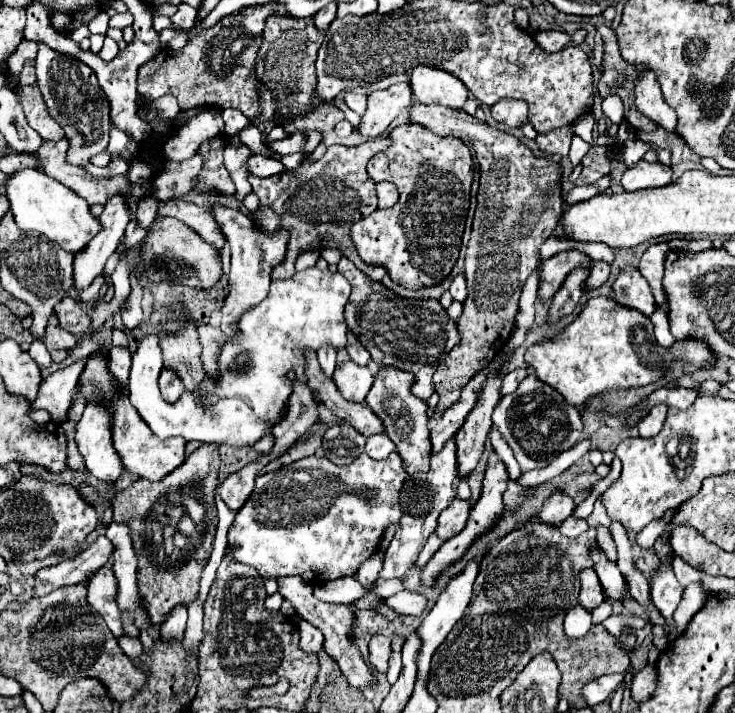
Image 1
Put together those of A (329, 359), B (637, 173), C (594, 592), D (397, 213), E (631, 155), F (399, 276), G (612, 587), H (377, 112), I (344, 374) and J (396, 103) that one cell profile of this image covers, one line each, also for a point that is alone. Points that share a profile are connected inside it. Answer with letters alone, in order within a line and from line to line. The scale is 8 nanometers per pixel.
A
B
C
D F
E
G
H J
I

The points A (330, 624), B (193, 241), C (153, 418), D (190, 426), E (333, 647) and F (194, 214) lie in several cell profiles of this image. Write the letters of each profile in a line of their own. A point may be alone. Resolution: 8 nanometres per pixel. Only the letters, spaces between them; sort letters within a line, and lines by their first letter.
A E
B
C D
F

